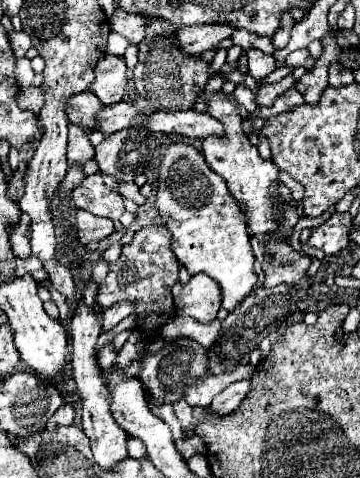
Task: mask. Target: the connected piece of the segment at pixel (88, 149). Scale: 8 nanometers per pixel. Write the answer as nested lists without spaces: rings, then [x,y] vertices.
[[[68,121],[68,129],[67,160],[69,160],[69,166],[83,166],[87,160],[93,158],[93,146],[87,138],[89,134],[70,121]]]

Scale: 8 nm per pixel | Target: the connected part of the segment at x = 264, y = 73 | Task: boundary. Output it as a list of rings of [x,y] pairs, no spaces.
[[[247,50],[247,60],[249,60],[249,76],[253,76],[259,84],[277,68],[275,58],[263,54],[261,50]]]

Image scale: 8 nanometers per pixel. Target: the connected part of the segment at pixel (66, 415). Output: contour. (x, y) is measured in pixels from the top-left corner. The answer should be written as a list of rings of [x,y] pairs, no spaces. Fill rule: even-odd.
[[[63,402],[57,410],[55,416],[51,416],[51,420],[47,422],[47,428],[45,430],[55,430],[59,426],[71,426],[75,420],[75,408],[73,408],[73,402]]]

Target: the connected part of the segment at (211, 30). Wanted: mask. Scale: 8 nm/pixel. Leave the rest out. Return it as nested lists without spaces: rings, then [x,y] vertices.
[[[191,24],[179,28],[177,40],[179,48],[187,54],[201,54],[209,48],[215,48],[221,40],[231,38],[233,26],[229,24]]]

